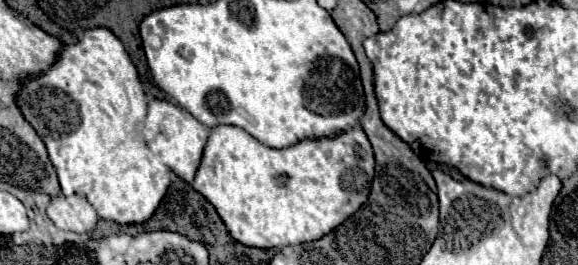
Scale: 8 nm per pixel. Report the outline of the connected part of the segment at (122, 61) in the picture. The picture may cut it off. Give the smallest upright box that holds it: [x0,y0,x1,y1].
[17,29,171,225]

